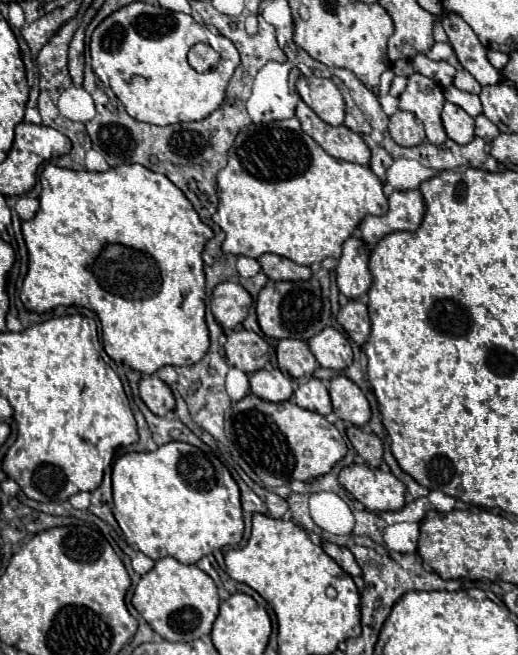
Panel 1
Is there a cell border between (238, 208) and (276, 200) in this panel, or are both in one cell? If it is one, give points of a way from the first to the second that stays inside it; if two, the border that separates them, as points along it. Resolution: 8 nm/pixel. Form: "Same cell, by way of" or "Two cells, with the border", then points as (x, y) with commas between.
Same cell, by way of (241, 203), (244, 188)

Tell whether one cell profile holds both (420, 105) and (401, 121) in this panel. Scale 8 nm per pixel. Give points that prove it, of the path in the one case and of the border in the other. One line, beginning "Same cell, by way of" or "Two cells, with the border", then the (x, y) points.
Two cells, with the border (399, 110), (414, 113), (417, 116), (417, 119), (423, 122), (426, 133), (426, 142)

